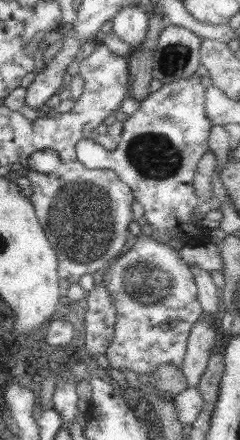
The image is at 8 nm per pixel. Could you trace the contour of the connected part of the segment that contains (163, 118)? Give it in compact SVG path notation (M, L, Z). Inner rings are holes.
M197 75L164 83L158 91L150 93L124 122L122 135L115 149L106 149L100 142L91 139L81 139L76 144L76 157L87 169L111 169L111 172L129 186L134 201L137 201L145 210L144 217L147 219L148 231L163 240L183 241L186 246L210 243L210 230L206 229L200 220L193 219L195 207L200 204L193 188L197 163L206 152L210 152L208 138L214 127L208 119L205 101L205 87L201 83L201 77Z

